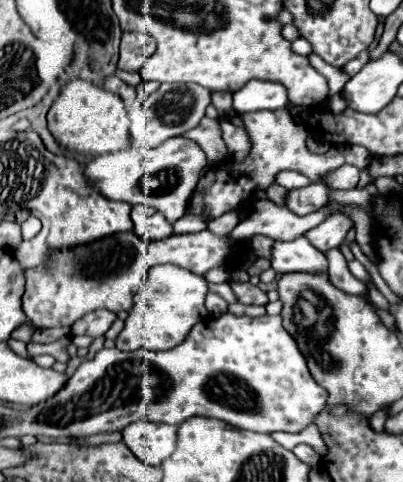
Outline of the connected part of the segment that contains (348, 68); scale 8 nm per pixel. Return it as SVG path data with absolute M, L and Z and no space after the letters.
M364 51L364 53L360 53L356 59L352 59L348 65L344 65L344 67L342 67L342 69L344 69L344 73L352 77L354 73L358 73L358 71L368 63L368 57L370 57L370 55L368 55L366 51Z

